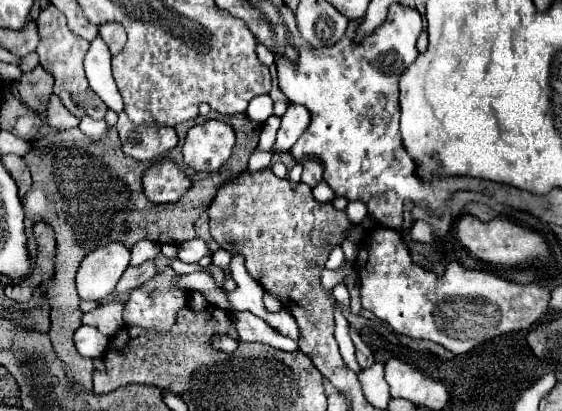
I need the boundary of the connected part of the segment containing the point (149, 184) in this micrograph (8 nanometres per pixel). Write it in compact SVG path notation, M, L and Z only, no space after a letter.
M168 157L144 171L142 187L152 203L176 203L192 187L192 179Z

